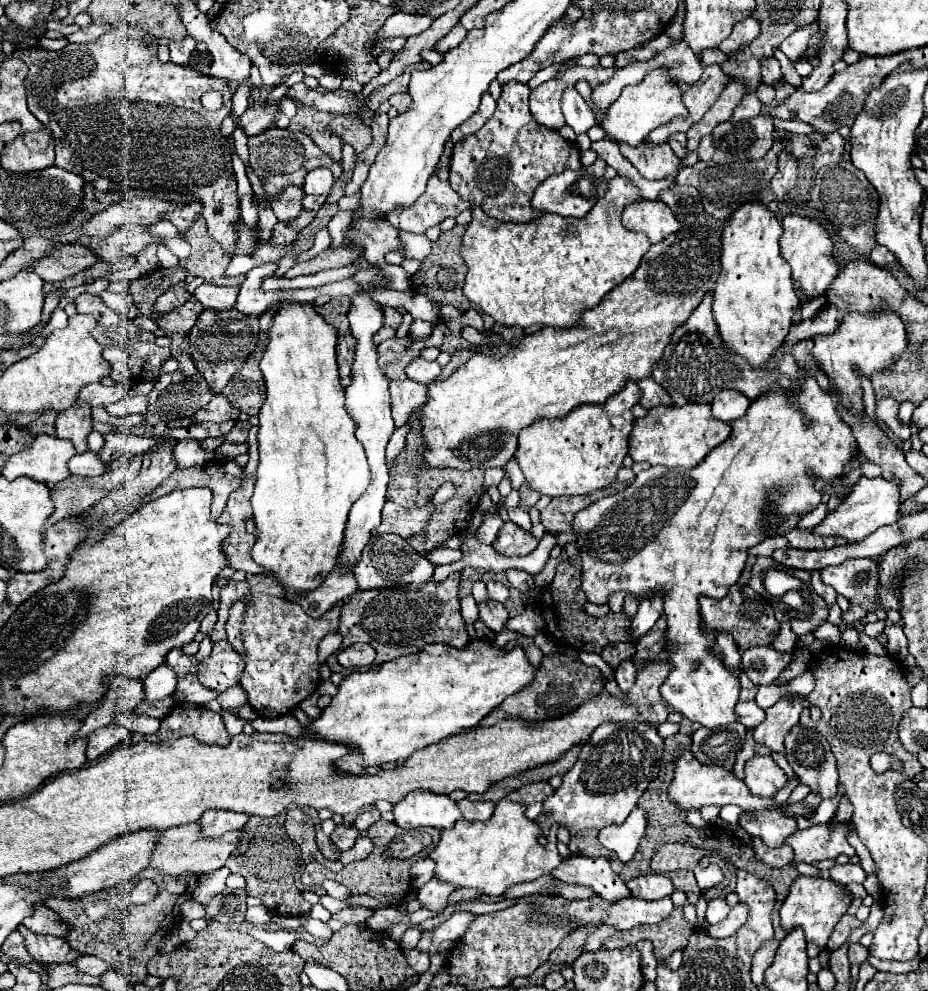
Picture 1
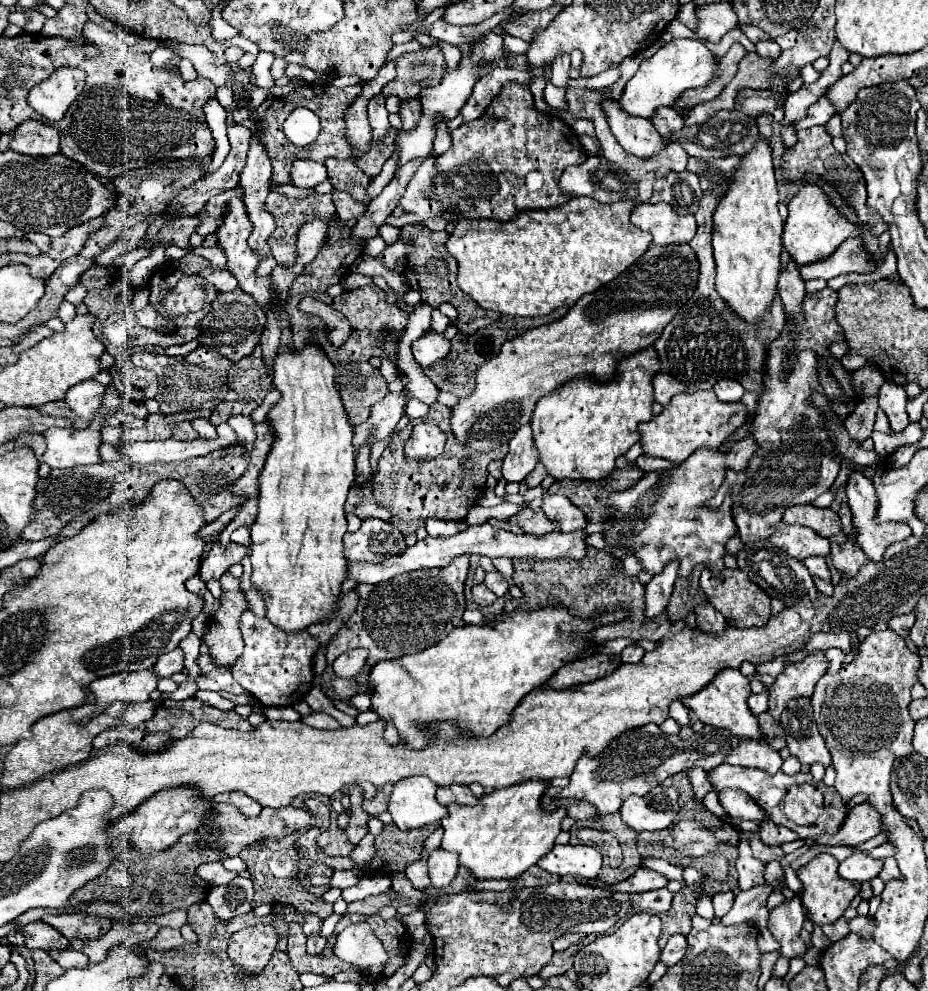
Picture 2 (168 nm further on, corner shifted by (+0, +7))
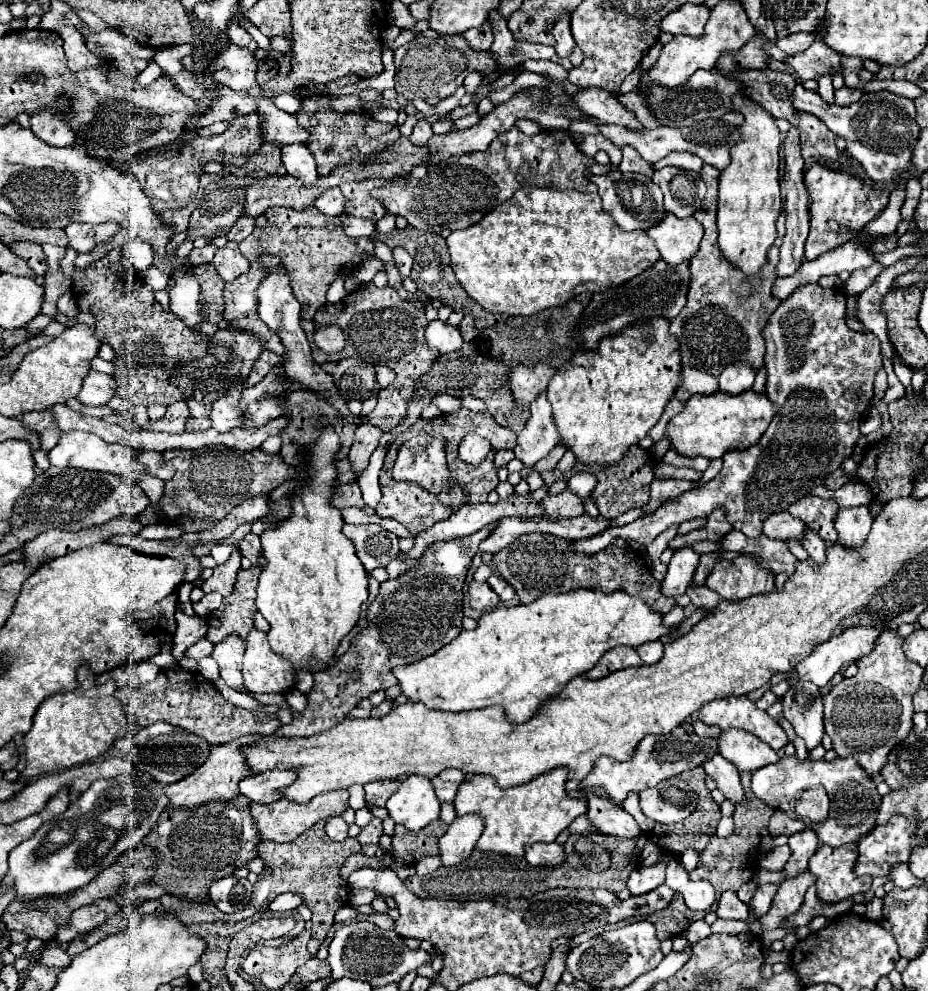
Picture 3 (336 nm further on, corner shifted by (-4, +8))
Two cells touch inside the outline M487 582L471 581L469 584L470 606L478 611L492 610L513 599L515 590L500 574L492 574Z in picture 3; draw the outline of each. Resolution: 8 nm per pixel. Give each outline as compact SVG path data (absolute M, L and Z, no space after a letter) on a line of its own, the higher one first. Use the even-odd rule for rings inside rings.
M492 574L488 578L486 583L491 586L491 590L495 591L496 595L499 595L501 604L513 599L515 590L503 577L500 577L500 574Z
M471 581L469 584L470 606L478 611L492 610L500 606L500 597L491 590L491 586L485 582Z

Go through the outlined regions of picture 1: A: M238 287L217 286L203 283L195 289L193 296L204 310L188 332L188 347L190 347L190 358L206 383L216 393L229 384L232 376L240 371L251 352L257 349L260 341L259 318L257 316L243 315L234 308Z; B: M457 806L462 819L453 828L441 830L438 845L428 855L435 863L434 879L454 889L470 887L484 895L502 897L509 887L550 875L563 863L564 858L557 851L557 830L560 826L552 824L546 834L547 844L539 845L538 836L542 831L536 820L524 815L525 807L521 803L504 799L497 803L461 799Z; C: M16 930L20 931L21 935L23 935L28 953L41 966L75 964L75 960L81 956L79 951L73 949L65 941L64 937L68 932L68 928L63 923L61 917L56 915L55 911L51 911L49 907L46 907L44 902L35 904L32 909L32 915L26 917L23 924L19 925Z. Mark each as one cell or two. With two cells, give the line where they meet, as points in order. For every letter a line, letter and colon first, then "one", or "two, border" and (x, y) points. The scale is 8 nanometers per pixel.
A: two, border (233, 308), (222, 310), (204, 309)
B: two, border (496, 803), (494, 811), (488, 820), (479, 821), (462, 818)
C: two, border (23, 923), (34, 932), (55, 934), (63, 937)

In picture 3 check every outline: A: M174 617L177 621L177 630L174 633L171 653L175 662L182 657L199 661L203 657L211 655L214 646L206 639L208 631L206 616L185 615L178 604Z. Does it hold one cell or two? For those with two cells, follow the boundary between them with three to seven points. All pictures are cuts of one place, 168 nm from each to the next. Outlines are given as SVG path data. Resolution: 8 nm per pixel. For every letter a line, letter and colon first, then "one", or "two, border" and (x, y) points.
A: two, border (205, 638), (200, 638), (194, 642), (184, 652), (183, 656)

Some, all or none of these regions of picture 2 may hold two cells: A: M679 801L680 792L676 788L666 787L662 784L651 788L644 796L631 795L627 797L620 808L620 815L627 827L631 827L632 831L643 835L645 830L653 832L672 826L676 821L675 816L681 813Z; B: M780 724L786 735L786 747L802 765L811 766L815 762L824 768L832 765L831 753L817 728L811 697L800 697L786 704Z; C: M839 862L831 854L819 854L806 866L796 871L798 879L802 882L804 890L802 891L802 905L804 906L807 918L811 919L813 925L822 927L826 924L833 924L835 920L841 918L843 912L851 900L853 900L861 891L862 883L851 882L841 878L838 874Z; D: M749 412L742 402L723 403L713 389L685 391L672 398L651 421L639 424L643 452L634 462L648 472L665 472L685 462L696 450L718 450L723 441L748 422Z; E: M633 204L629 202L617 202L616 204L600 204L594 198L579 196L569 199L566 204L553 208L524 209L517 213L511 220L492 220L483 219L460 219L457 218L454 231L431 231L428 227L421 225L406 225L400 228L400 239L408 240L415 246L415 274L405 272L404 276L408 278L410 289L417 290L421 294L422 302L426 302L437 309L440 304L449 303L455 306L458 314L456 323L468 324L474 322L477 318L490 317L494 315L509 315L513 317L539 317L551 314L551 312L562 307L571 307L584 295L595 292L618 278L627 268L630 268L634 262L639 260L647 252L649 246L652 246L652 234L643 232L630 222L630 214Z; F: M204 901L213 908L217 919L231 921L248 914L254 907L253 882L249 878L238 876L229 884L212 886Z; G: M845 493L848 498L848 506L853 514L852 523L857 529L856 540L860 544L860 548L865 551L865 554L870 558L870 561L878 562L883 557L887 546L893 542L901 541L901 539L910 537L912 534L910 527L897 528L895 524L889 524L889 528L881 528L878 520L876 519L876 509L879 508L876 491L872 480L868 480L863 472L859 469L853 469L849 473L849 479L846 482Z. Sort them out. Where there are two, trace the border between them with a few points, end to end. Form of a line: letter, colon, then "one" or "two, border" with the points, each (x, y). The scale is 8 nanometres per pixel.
A: one
B: one
C: one
D: two, border (644, 454), (663, 457), (677, 465)
E: two, border (450, 233), (445, 247), (456, 261), (457, 285), (493, 315)
F: one
G: one

